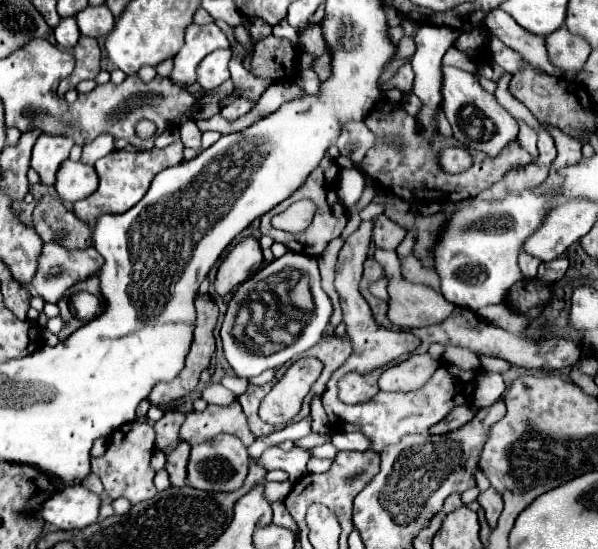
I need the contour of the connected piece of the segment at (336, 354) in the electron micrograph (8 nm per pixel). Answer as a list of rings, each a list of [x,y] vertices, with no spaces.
[[[324,336],[316,346],[312,346],[310,350],[304,352],[306,358],[308,358],[308,356],[318,358],[318,360],[324,364],[324,370],[322,370],[320,378],[314,382],[312,390],[308,392],[308,396],[304,398],[304,406],[302,406],[302,410],[298,412],[298,416],[294,418],[294,422],[300,421],[310,414],[310,400],[312,400],[312,396],[314,396],[314,394],[322,394],[322,392],[326,390],[328,378],[332,376],[332,372],[334,372],[338,366],[344,364],[344,360],[350,356],[350,352],[352,352],[352,346],[348,344],[348,340],[338,338],[338,336],[330,336],[330,338]]]

